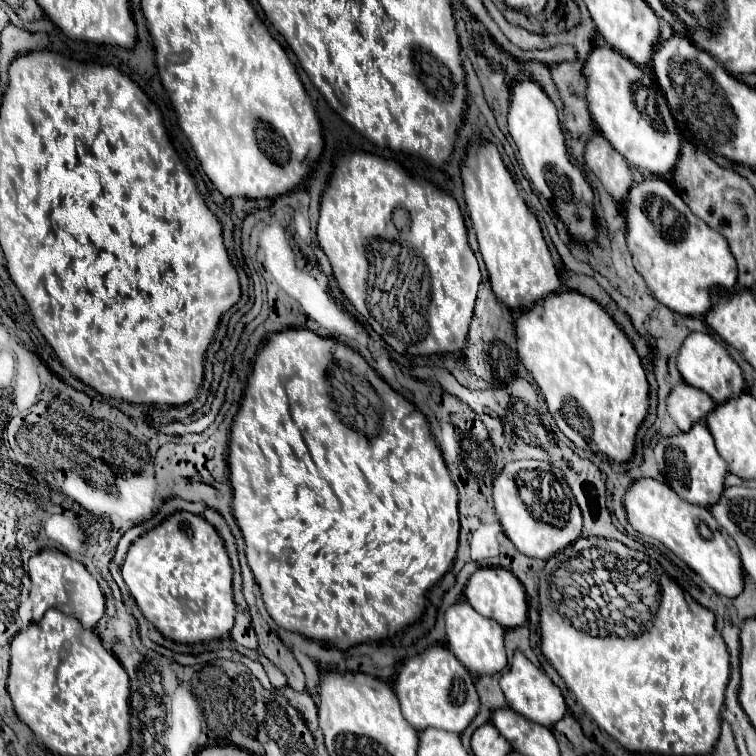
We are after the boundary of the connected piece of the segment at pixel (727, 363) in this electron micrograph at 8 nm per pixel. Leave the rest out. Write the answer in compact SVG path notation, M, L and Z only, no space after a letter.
M695 332L695 334L689 334L685 338L685 342L679 350L679 356L677 356L677 368L679 368L679 372L687 384L707 392L717 404L723 400L735 398L745 390L745 380L743 380L739 364L709 334Z

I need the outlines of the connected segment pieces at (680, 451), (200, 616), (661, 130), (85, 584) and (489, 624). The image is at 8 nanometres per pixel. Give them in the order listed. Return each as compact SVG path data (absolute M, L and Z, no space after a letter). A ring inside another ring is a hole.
M695 422L689 432L679 432L675 436L661 438L655 446L655 458L665 484L669 484L683 500L705 508L713 506L719 500L725 488L723 482L727 474L727 462L723 462L723 458L715 450L715 440L711 438L711 432L707 430L705 422Z
M175 512L133 542L121 574L143 616L169 640L185 644L215 640L233 626L231 562L217 530L197 514Z
M601 44L591 50L583 66L583 78L587 84L591 118L609 144L631 164L631 168L655 176L669 174L679 156L681 134L653 74L647 74L641 66L637 68L635 62L615 52L609 44Z
M41 550L29 560L29 578L31 592L29 598L33 602L33 620L39 622L49 608L57 608L69 616L75 616L85 628L93 628L105 612L105 596L97 584L97 580L87 572L87 568L69 558L59 550Z
M457 602L445 612L447 646L459 658L459 662L473 674L495 674L505 668L507 656L503 648L503 626L491 618L475 612L467 602Z

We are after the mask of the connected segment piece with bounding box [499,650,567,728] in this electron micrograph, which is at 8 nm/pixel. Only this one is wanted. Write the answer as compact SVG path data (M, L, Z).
M519 650L513 654L511 668L501 676L499 684L503 688L503 694L507 698L509 708L513 708L515 712L523 714L525 718L531 718L537 724L543 724L543 726L549 728L555 722L559 722L559 718L563 718L565 712L567 712L567 706L565 706L561 690L551 682L551 678L541 668L531 664L527 660L527 656L523 652L519 652Z

